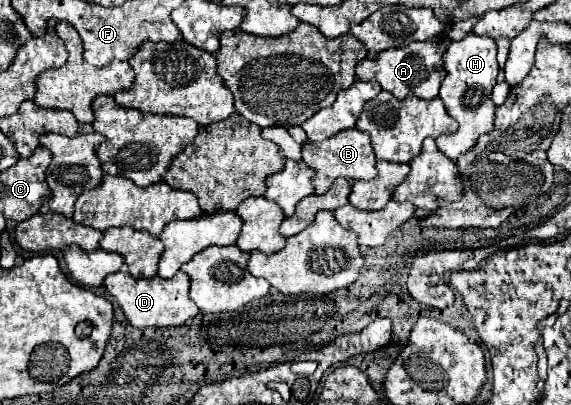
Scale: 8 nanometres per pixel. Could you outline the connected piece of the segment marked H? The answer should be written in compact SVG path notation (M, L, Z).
M468 34L458 42L452 42L444 54L444 68L446 78L440 86L440 98L448 110L448 114L458 122L458 132L452 136L438 136L438 148L452 160L460 154L468 152L476 140L494 128L494 102L490 98L492 88L498 76L498 62L496 62L496 42L492 38L482 38L476 34Z

